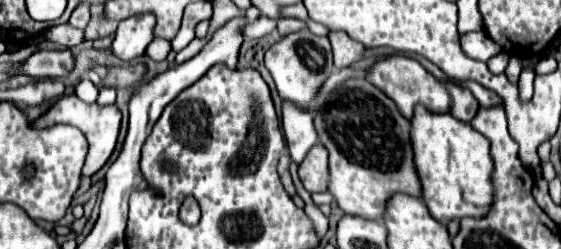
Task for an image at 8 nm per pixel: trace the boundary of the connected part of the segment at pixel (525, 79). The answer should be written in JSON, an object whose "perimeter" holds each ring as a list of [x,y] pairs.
{"perimeter":[[[524,68],[522,74],[520,74],[520,82],[518,82],[518,88],[520,88],[520,96],[524,96],[524,100],[530,100],[532,98],[532,92],[534,92],[534,70],[532,68]]]}

